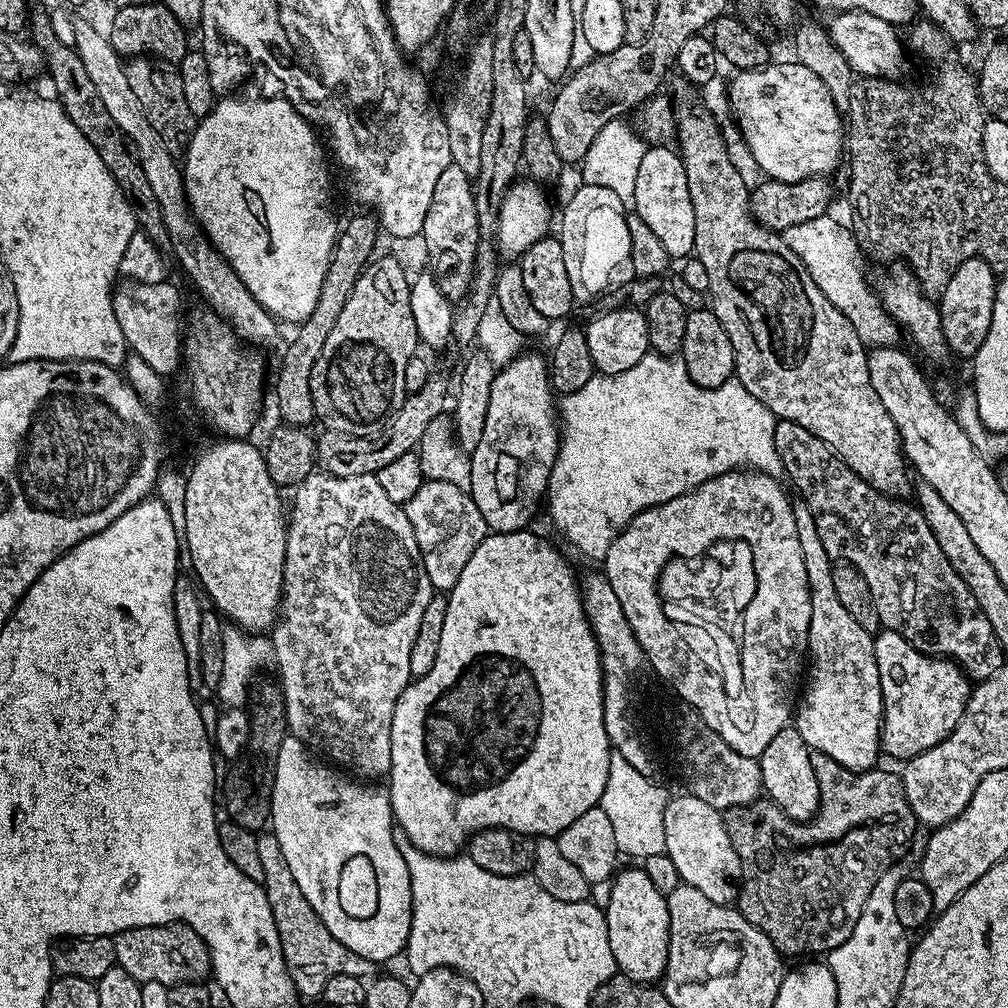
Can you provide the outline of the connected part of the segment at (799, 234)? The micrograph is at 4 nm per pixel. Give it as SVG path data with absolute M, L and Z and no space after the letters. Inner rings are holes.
M825 214L818 218L810 218L810 222L798 222L798 226L790 226L782 234L786 246L802 258L810 278L830 298L830 302L858 330L858 338L867 348L897 347L901 341L902 330L888 312L885 312L880 297L870 285L864 281L864 272L860 269L860 256L862 249L856 243L856 237L852 235L847 227L844 228L832 217Z

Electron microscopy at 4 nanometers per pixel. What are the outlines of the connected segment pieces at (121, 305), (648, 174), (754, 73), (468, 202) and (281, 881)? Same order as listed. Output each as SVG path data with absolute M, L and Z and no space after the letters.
M129 280L115 285L112 293L114 318L118 318L118 326L122 326L122 334L126 338L129 349L141 356L147 365L163 378L170 378L182 368L182 320L180 324L180 292L172 282L153 282L151 280Z
M668 144L645 147L634 186L634 211L661 240L673 261L680 262L693 255L694 205L690 202L690 186L686 183L686 166L675 147Z
M769 62L764 68L755 68L749 72L737 71L728 88L728 100L736 111L736 120L740 123L740 132L752 151L752 160L764 171L770 180L798 182L811 176L828 176L840 164L840 155L846 152L846 124L837 101L826 90L822 78L814 70L795 62L776 64Z
M452 163L446 166L446 170L442 170L438 183L434 185L434 198L430 198L430 210L426 210L422 233L424 248L428 251L430 273L438 289L451 302L463 300L472 284L479 237L478 210L474 206L474 180Z
M271 834L257 835L258 862L262 862L263 886L266 890L266 902L270 902L270 910L274 916L278 938L282 944L282 954L286 962L286 970L294 982L297 993L301 997L319 997L324 991L326 982L334 978L334 974L350 974L361 978L373 975L374 965L371 960L354 954L354 950L346 950L330 930L314 914L310 902L298 890L294 882L294 874L290 874L290 866L286 866L286 858L282 858L282 850L278 846L278 838Z

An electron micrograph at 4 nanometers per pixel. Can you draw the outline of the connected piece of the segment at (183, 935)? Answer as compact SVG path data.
M159 924L125 928L116 933L116 962L139 984L162 982L169 986L203 981L212 971L206 942L189 924Z

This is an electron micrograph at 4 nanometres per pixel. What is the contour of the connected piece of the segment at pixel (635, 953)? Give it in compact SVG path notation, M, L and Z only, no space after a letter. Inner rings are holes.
M643 867L617 871L611 881L608 904L604 908L610 950L614 950L616 967L639 984L655 985L663 977L670 942L668 898L646 878Z

